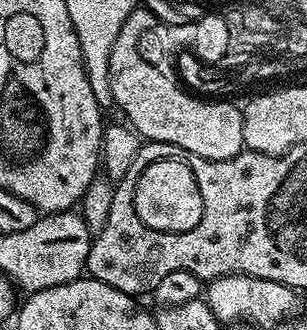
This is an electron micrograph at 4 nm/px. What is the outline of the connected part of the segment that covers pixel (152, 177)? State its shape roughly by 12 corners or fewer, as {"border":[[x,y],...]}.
{"border":[[173,158],[135,182],[142,224],[167,234],[202,218],[196,174]]}

